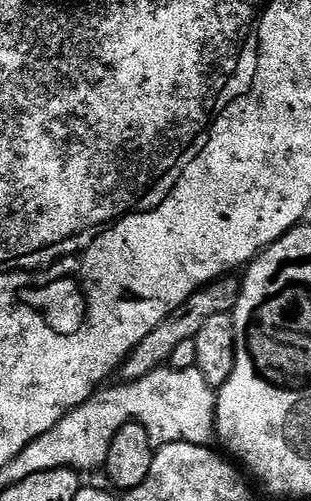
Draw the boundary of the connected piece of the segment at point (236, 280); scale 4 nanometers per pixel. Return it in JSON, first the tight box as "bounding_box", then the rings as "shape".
{"bounding_box":[121,274,240,382],"shape":[[[228,274],[220,279],[212,280],[204,288],[196,290],[184,304],[177,306],[177,310],[173,310],[164,320],[157,322],[157,326],[153,326],[153,330],[149,330],[149,334],[145,334],[145,338],[141,338],[141,342],[121,365],[122,379],[127,382],[140,380],[145,378],[145,374],[164,367],[173,354],[173,350],[181,342],[194,340],[197,334],[201,334],[201,326],[205,326],[205,322],[209,318],[213,318],[213,314],[234,313],[235,304],[239,300],[240,287],[240,277]]]}

